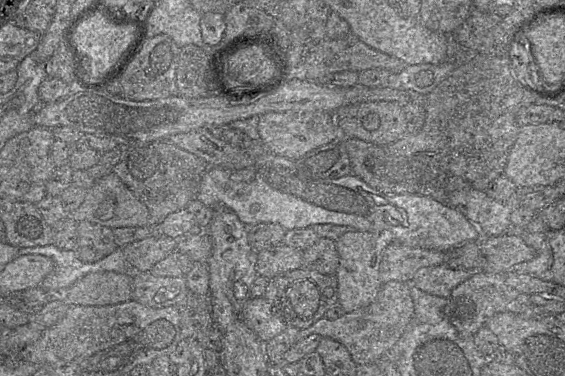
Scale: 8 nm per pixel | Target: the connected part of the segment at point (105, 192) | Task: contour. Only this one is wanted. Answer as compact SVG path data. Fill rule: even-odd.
M113 172L97 180L95 185L87 190L84 202L71 214L71 217L77 223L89 221L113 230L121 227L141 227L149 225L149 211L147 207Z

